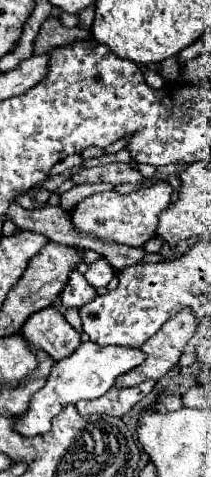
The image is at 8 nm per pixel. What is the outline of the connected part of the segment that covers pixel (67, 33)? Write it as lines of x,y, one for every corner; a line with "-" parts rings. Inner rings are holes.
47,17
45,23
41,25
41,31
35,39
35,47
33,53
41,55
47,53
49,49
53,49
55,45
67,45
73,43
77,39
89,39
93,33
91,29
83,29
83,27
65,27
57,17

